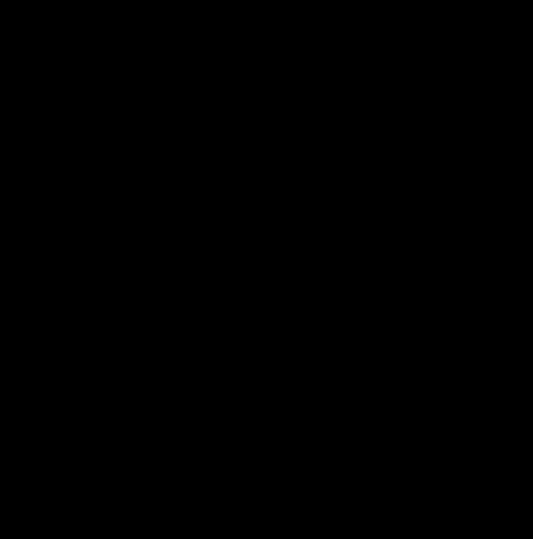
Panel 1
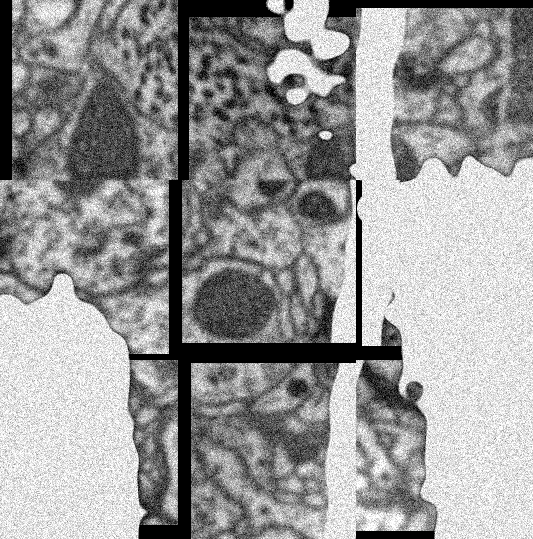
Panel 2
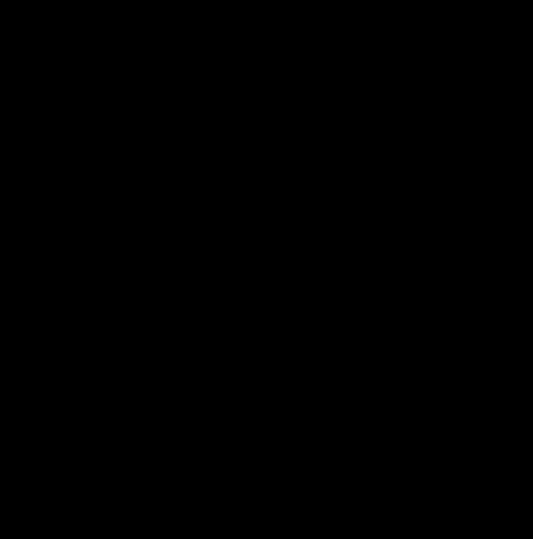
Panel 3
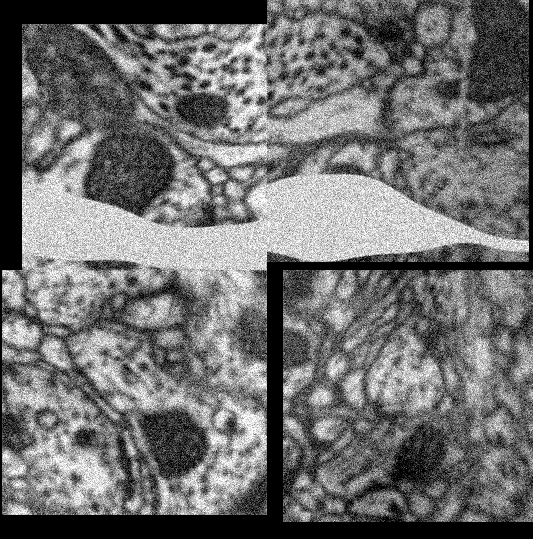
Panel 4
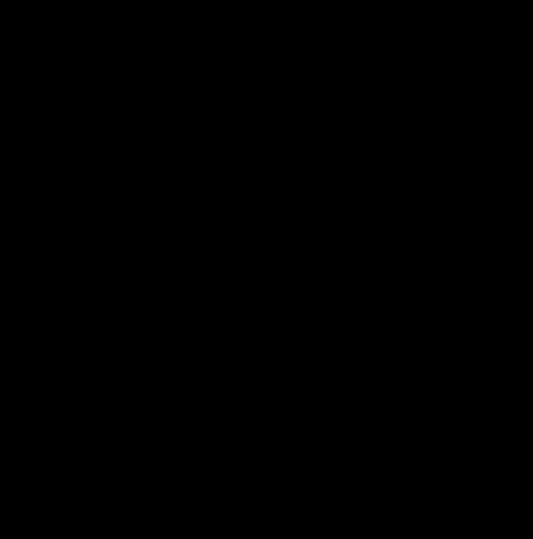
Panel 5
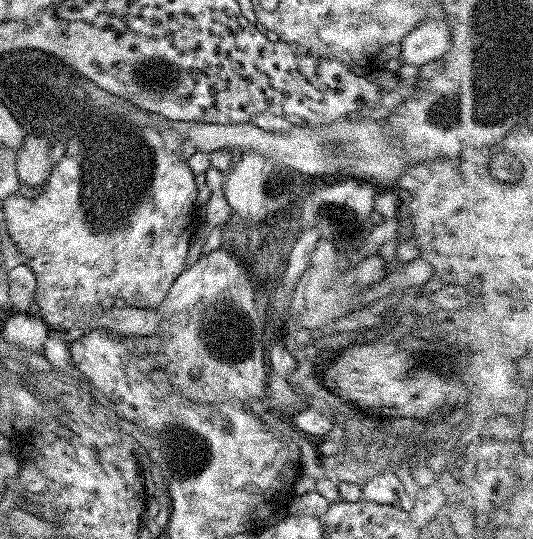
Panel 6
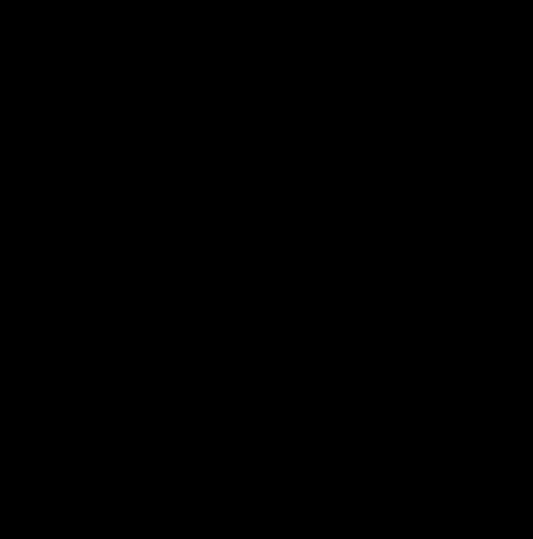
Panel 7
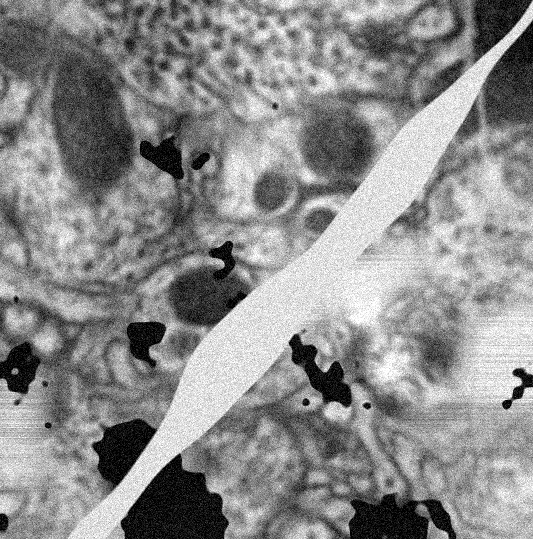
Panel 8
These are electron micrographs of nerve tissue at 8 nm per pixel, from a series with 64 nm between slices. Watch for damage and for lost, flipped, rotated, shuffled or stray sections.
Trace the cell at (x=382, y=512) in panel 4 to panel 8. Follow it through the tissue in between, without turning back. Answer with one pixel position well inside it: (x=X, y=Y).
(x=388, y=480)

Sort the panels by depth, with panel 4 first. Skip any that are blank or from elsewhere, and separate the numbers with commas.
4, 6, 8, 2

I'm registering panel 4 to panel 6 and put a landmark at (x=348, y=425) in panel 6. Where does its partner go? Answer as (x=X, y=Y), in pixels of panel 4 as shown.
(x=361, y=429)

